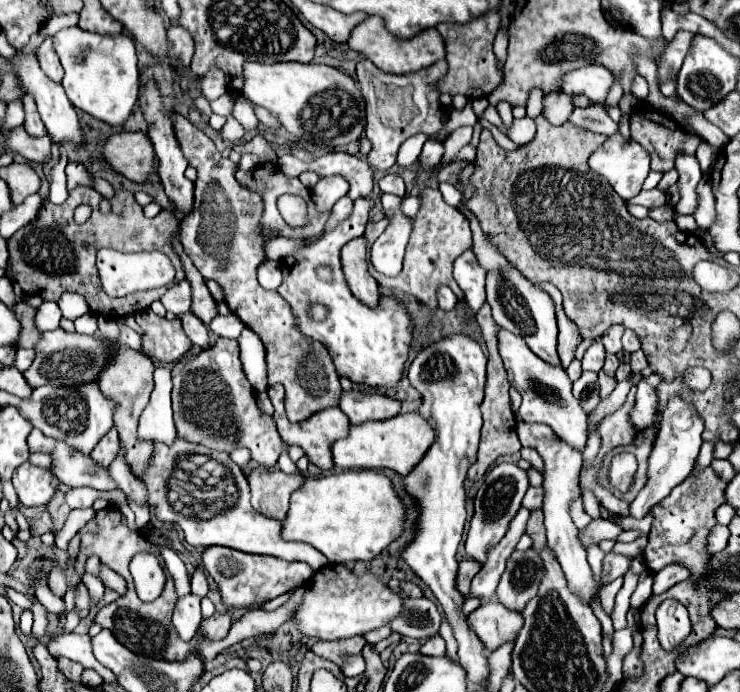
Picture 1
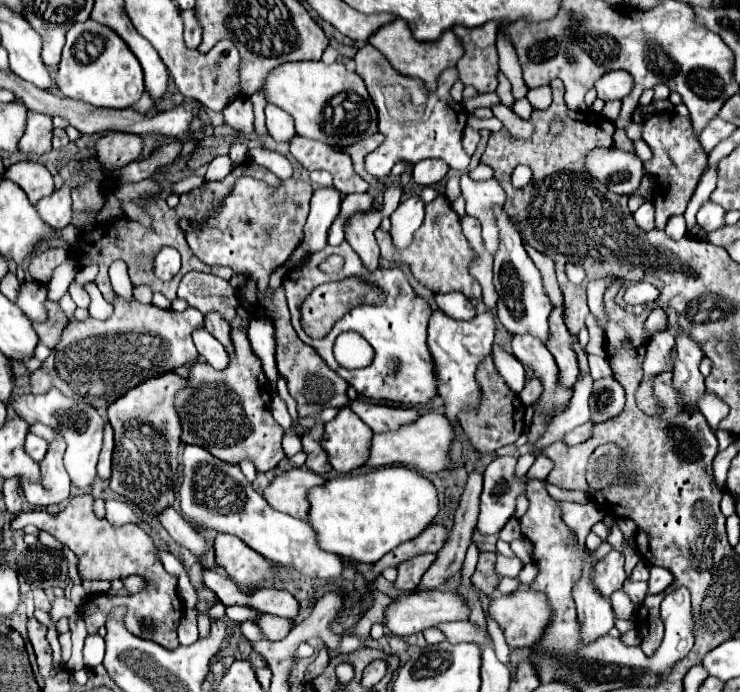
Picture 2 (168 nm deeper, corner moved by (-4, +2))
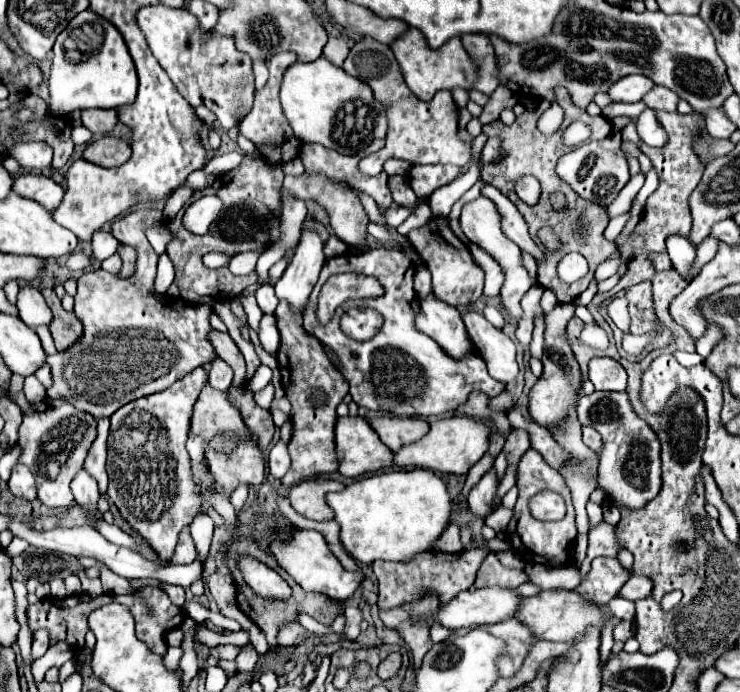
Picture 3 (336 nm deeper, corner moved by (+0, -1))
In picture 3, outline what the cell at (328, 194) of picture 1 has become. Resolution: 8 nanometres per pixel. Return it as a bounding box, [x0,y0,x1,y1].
[274,231,324,317]

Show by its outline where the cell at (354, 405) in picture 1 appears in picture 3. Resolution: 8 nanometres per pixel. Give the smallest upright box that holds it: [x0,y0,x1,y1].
[370,417,430,451]

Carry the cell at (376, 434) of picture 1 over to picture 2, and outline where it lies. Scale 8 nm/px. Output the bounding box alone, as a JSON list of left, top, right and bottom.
[366,412,452,474]

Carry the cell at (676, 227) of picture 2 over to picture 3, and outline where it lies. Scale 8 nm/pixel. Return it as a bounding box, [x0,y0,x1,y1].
[668,235,696,281]

